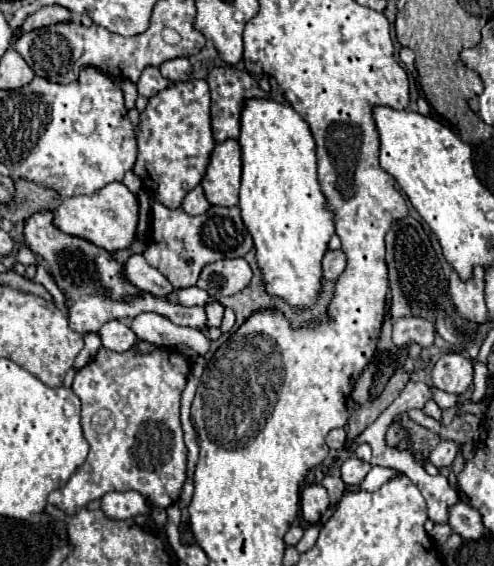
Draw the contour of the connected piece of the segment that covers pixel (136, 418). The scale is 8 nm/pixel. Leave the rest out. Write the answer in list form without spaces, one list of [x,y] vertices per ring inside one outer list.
[[[100,349],[96,357],[76,373],[72,383],[74,395],[82,403],[82,431],[86,441],[90,443],[90,453],[70,477],[70,481],[52,491],[48,495],[48,503],[56,505],[68,515],[74,515],[90,501],[102,499],[102,495],[110,491],[138,491],[150,505],[170,507],[178,501],[180,491],[186,483],[186,467],[188,467],[188,449],[182,439],[180,425],[180,395],[186,387],[190,367],[186,359],[178,353],[168,353],[166,349],[156,349],[156,353],[142,355],[134,349],[126,353],[114,353],[108,349]]]

